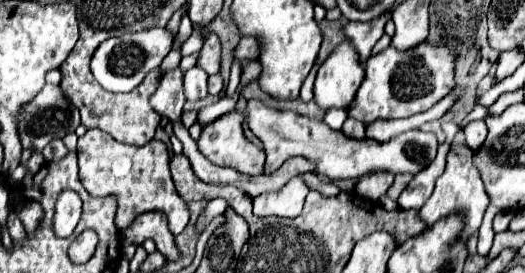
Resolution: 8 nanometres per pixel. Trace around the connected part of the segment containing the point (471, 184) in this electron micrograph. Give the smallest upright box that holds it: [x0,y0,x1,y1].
[419,145,489,241]

